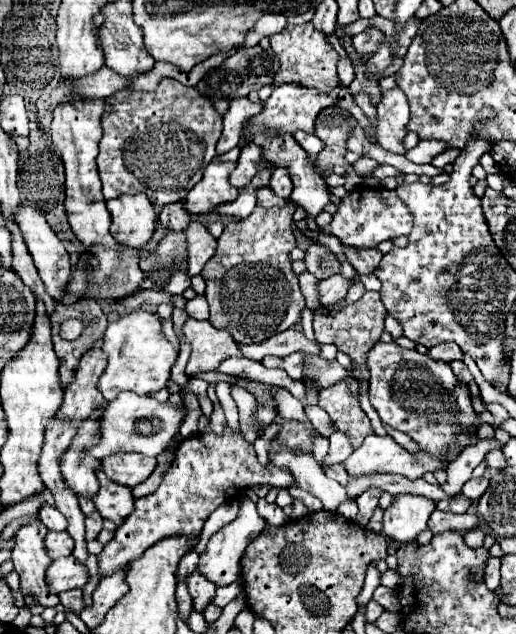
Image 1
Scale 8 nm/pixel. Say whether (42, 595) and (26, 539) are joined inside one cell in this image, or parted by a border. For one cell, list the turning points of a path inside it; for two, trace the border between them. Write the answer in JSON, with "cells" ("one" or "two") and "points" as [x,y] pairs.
{"cells":"one","points":[[29,567]]}

